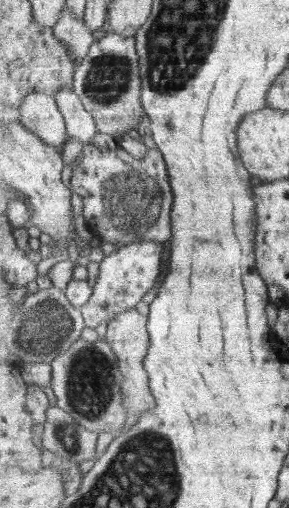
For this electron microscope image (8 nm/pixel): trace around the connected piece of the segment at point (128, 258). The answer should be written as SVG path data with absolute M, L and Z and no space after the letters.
M133 242L118 247L99 263L99 274L91 299L79 307L85 327L94 329L99 323L110 322L118 313L135 308L149 289L157 286L163 269L163 242Z

